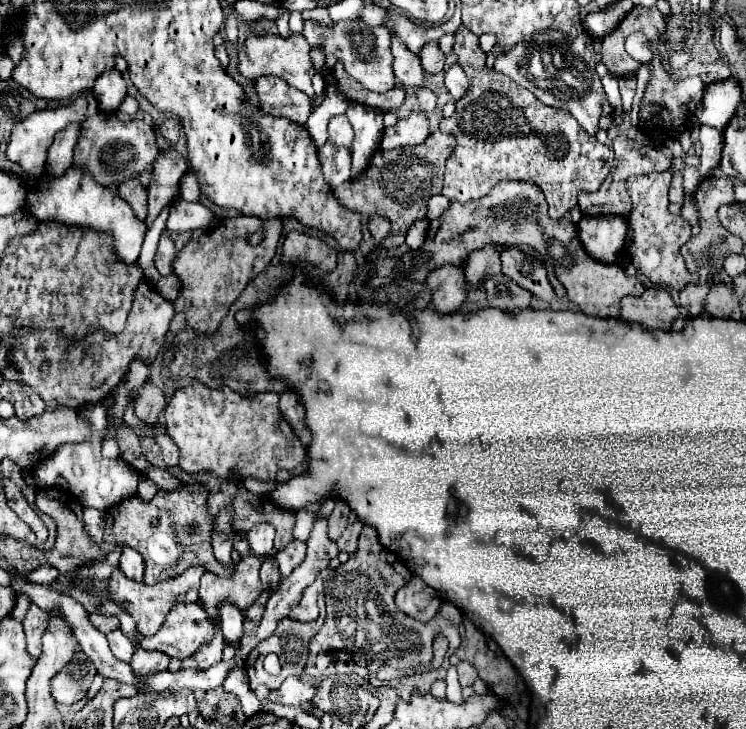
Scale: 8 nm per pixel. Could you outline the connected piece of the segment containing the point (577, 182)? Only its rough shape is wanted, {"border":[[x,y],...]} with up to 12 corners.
{"border":[[485,67],[441,121],[457,147],[443,195],[467,203],[533,181],[551,219],[597,191],[613,149],[567,111]]}

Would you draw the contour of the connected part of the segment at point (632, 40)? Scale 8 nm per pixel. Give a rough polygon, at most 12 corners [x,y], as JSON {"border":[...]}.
{"border":[[633,33],[625,49],[633,59],[649,63],[653,53],[643,33]]}

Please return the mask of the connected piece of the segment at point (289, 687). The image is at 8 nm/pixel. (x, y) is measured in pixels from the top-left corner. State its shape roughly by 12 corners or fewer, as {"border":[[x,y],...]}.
{"border":[[287,677],[267,699],[283,705],[311,701],[317,685]]}

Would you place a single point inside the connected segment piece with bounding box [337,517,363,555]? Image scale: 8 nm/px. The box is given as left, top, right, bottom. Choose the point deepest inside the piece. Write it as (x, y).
(347, 542)

